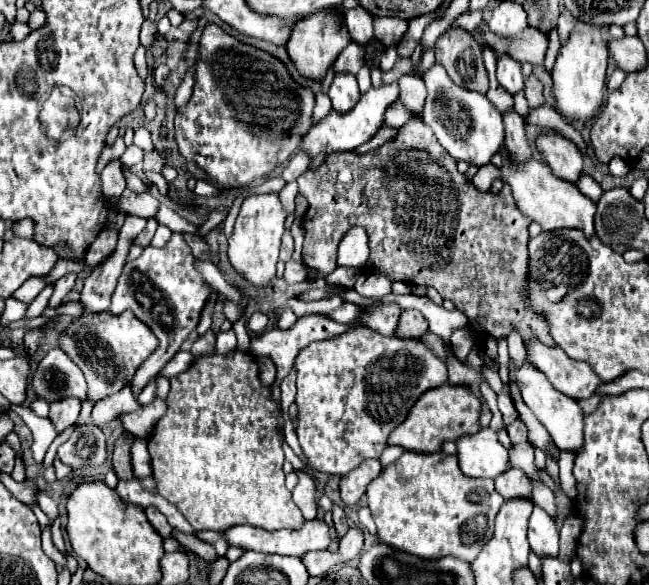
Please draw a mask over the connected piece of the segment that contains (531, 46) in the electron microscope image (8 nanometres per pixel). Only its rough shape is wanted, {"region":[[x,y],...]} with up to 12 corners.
{"region":[[477,28],[481,44],[497,56],[507,52],[519,62],[543,64],[549,34],[527,28],[519,38],[503,38]]}

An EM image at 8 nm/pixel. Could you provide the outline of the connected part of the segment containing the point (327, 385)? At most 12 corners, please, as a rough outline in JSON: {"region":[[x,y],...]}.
{"region":[[357,326],[299,350],[311,470],[379,458],[447,382],[421,342]]}

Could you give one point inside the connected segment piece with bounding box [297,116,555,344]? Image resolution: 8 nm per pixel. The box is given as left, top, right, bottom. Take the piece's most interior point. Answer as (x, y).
(428, 224)

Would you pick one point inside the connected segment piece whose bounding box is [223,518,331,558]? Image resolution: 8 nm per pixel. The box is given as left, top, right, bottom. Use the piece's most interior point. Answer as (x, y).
(314, 535)

